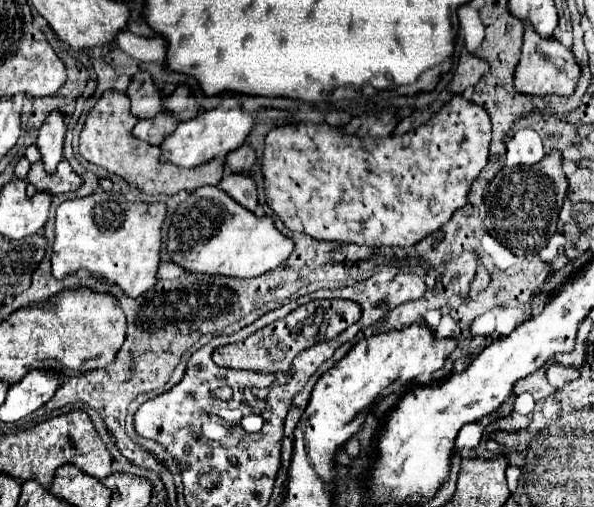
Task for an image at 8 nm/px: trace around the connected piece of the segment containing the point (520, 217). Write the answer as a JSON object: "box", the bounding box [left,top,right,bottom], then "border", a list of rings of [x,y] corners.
{"box":[485,151,569,255],"border":[[[551,151],[531,167],[503,167],[489,183],[485,197],[485,227],[513,255],[537,255],[557,231],[557,213],[569,187],[561,161],[561,155]]]}

